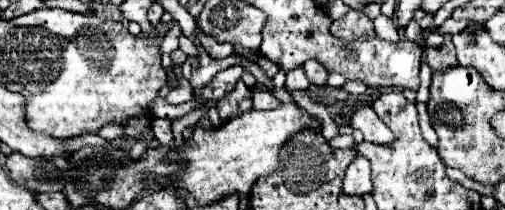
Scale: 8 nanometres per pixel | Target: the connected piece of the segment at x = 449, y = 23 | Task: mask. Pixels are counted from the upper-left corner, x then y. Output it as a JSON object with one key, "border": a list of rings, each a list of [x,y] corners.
{"border":[[[452,18],[447,19],[441,27],[434,29],[433,32],[446,34],[449,33],[451,35],[462,32],[465,28],[470,25],[470,21],[460,20],[456,21]]]}

